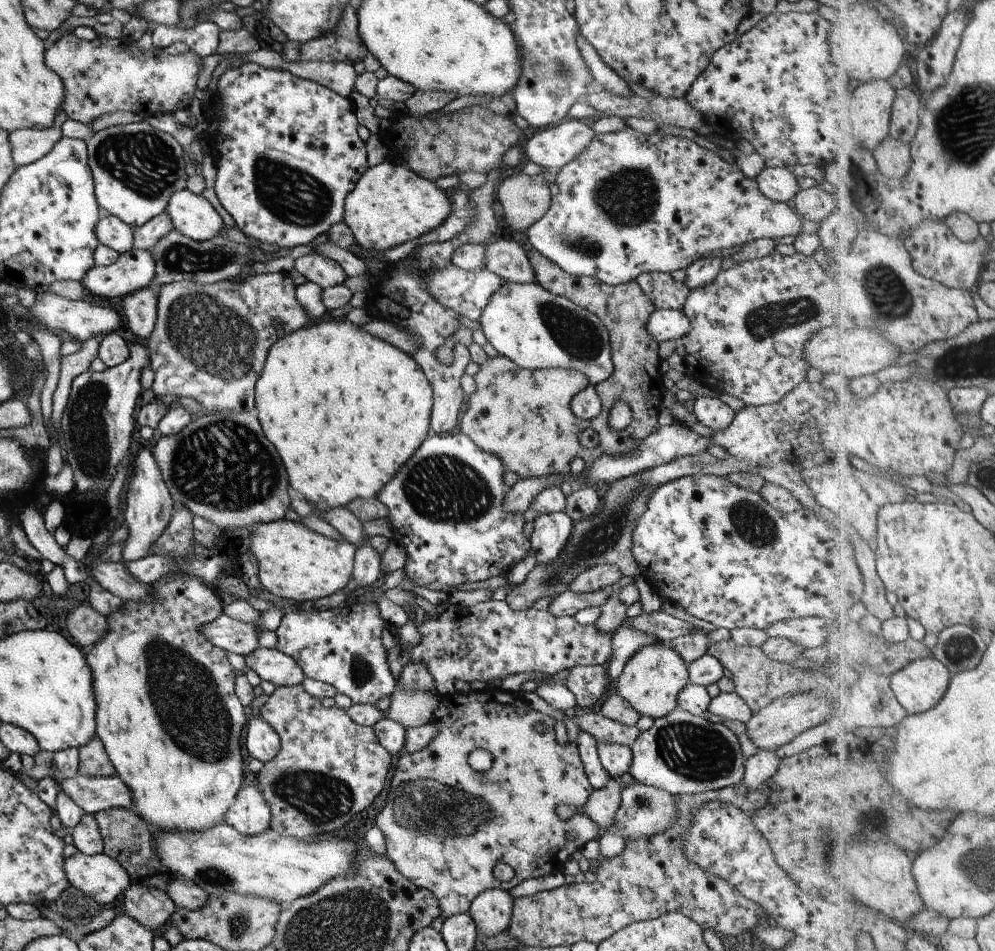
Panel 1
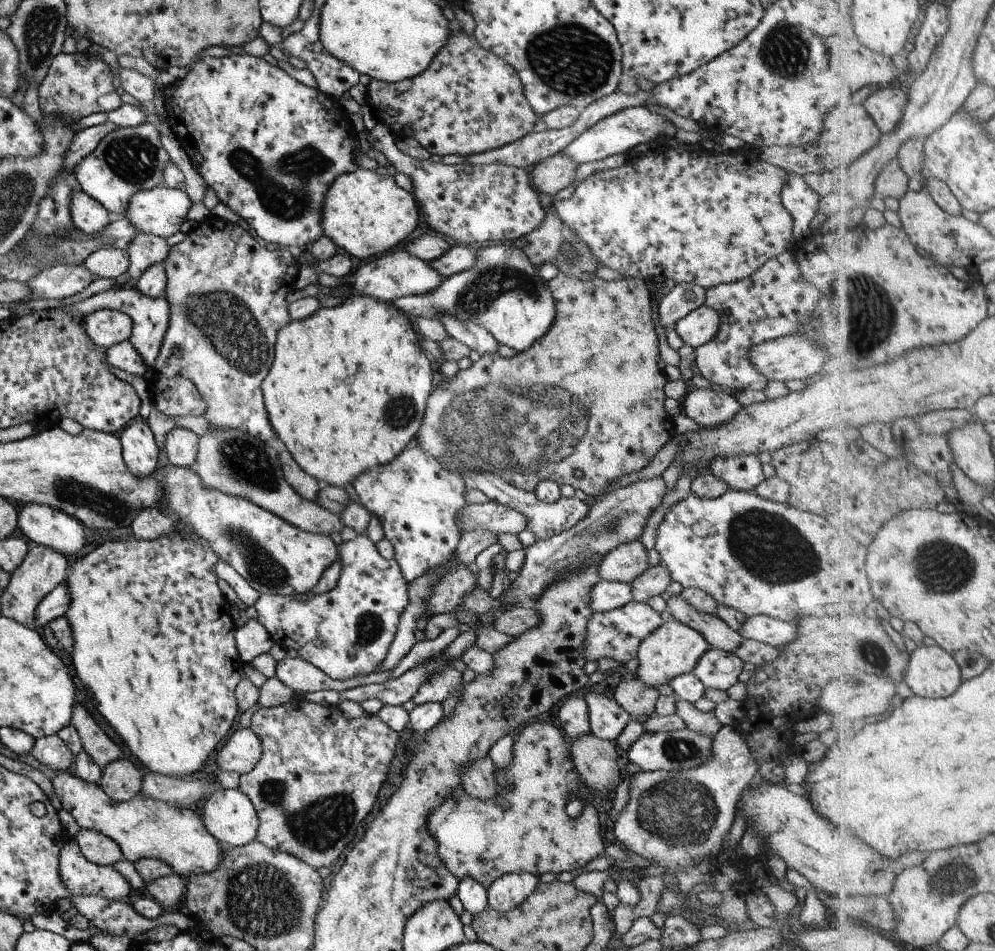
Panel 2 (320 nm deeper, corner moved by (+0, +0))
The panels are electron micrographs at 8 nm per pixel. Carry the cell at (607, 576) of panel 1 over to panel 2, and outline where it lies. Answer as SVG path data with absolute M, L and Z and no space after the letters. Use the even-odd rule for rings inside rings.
M639 540L619 544L615 550L605 554L597 566L600 581L631 583L647 566L647 551Z

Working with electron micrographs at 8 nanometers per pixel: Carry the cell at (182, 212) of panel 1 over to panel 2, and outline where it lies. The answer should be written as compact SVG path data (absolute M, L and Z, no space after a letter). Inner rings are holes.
M157 186L133 194L123 216L136 231L166 239L179 230L190 205L182 190Z

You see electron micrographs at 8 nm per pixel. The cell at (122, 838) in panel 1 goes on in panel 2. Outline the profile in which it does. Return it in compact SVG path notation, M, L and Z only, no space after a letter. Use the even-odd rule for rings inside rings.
M127 757L106 764L100 772L97 784L115 802L132 799L142 790L143 771L133 765Z

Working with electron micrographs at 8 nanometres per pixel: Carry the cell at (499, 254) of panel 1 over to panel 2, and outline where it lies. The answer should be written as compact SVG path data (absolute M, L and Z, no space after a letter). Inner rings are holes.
M451 244L445 254L426 263L444 279L462 270L467 270L474 263L475 248Z

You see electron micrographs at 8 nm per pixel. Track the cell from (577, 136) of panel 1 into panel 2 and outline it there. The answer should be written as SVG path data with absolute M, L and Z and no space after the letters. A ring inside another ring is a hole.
M629 107L597 121L591 128L576 136L559 153L567 155L580 165L583 162L595 162L613 154L625 153L637 144L655 141L658 137L673 138L676 130L665 117L649 111L647 107Z

